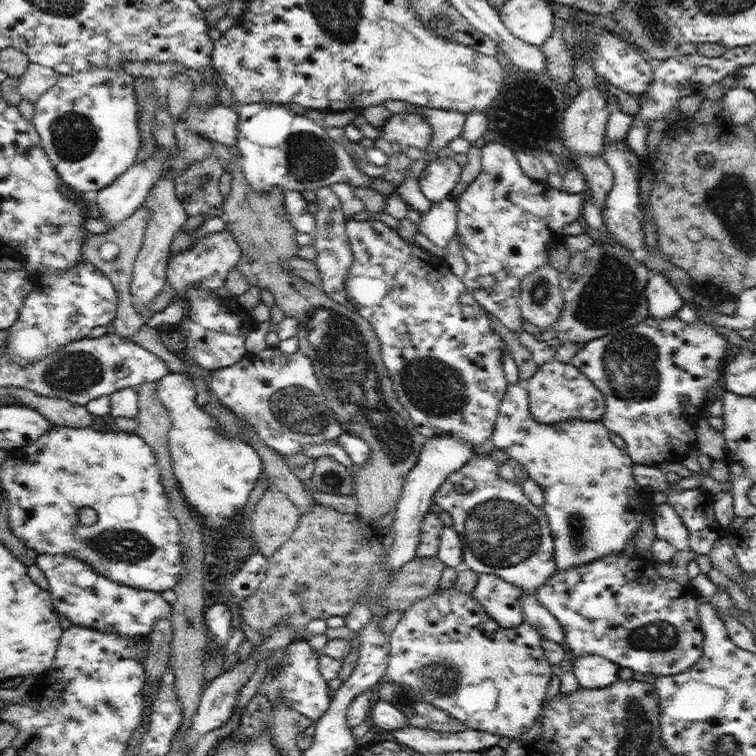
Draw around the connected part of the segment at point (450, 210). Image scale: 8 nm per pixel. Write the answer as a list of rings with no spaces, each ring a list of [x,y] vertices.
[[[447,196],[438,202],[431,202],[428,214],[422,216],[419,231],[437,247],[444,247],[457,233],[457,201]]]

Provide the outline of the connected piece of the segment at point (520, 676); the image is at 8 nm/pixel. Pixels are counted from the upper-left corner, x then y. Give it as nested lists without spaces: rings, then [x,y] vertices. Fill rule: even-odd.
[[[455,585],[450,588],[438,587],[432,595],[424,597],[410,605],[410,608],[401,613],[400,620],[394,631],[389,635],[389,661],[385,670],[384,679],[388,682],[394,682],[396,686],[404,686],[418,692],[424,700],[429,704],[440,708],[442,711],[448,712],[456,720],[460,720],[465,724],[467,729],[482,730],[490,732],[494,736],[502,737],[507,741],[522,739],[522,735],[526,733],[536,723],[536,719],[542,714],[544,708],[544,699],[546,699],[546,690],[552,680],[552,675],[556,671],[556,667],[551,665],[542,649],[542,639],[536,626],[530,621],[522,621],[522,624],[516,628],[504,628],[490,617],[490,613],[478,603],[478,599],[474,597],[473,591],[466,593],[456,589]]]

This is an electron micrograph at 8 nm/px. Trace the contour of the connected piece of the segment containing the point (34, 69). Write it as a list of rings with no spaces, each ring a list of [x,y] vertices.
[[[29,63],[26,72],[19,76],[19,88],[22,98],[33,104],[42,97],[42,93],[52,88],[60,79],[60,73],[40,63]]]

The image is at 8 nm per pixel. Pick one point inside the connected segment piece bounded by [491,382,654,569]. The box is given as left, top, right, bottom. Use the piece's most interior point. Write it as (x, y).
(593, 505)

